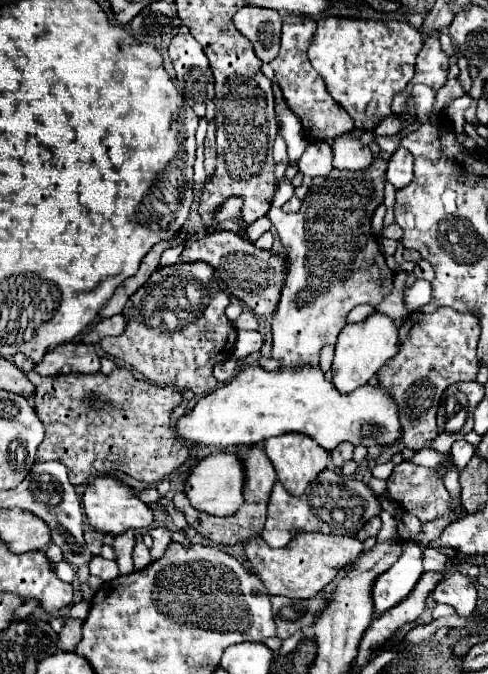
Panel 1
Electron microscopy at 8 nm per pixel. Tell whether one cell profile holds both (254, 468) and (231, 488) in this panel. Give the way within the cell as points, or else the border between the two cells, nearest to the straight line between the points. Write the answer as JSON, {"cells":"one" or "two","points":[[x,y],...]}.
{"cells":"two","points":[[199,511],[213,516],[232,516],[245,503],[245,465],[237,450]]}

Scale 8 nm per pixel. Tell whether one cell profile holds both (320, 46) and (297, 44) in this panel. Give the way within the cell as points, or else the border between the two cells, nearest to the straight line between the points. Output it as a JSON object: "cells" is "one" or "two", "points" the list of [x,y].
{"cells":"two","points":[[317,22],[315,35],[307,50],[309,60],[312,67],[325,80],[329,94],[353,119]]}

